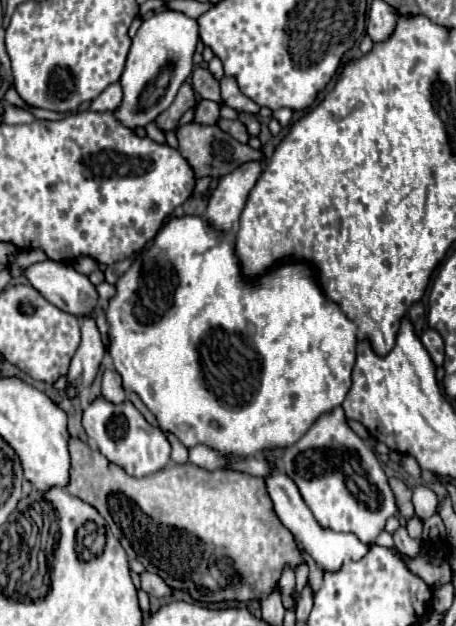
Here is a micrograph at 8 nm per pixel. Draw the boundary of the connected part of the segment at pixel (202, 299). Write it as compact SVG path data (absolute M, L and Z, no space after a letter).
M185 216L185 218L173 218L157 234L155 244L131 264L131 268L119 278L115 286L117 286L117 294L109 300L109 306L105 310L109 322L109 338L111 338L109 356L113 358L113 366L123 378L123 388L127 392L139 394L143 404L157 418L159 426L167 432L173 432L183 446L205 444L217 450L223 458L249 458L267 450L287 448L295 444L321 414L331 412L335 406L339 406L349 392L355 346L357 346L357 336L355 336L357 326L345 316L345 312L337 304L329 302L323 296L315 280L315 272L305 262L285 262L271 268L267 274L255 280L245 280L241 272L241 264L233 250L231 234L213 230L199 216Z

